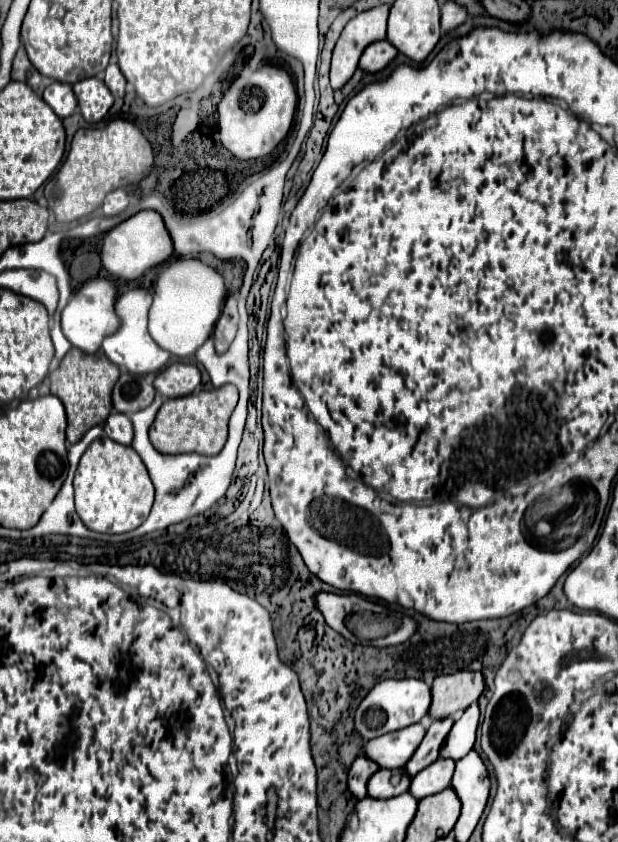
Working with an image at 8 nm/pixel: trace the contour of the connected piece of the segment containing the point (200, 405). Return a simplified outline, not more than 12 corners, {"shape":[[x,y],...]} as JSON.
{"shape":[[237,387],[167,399],[149,439],[159,453],[217,455]]}

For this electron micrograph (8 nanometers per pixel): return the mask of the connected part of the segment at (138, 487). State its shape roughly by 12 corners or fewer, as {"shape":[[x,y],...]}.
{"shape":[[95,439],[75,507],[97,533],[137,529],[153,483],[133,447]]}

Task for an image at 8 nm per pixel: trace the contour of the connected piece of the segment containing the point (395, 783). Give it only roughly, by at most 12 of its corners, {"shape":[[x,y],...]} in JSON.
{"shape":[[379,769],[367,785],[375,799],[397,797],[411,785],[405,769]]}

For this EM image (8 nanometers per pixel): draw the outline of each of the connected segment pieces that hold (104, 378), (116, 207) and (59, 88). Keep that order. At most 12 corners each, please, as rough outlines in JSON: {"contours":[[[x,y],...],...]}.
{"contours":[[[71,349],[49,373],[77,443],[113,411],[119,367]],[[125,189],[105,197],[101,213],[117,215],[127,207]],[[53,81],[43,99],[61,117],[69,117],[77,99],[71,85]]]}

